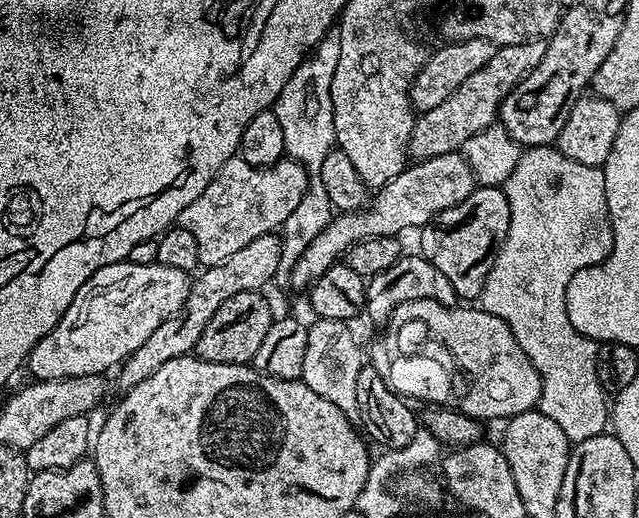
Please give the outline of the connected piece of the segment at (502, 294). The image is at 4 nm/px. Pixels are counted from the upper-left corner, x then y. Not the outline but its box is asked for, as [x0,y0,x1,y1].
[480,145,616,444]

